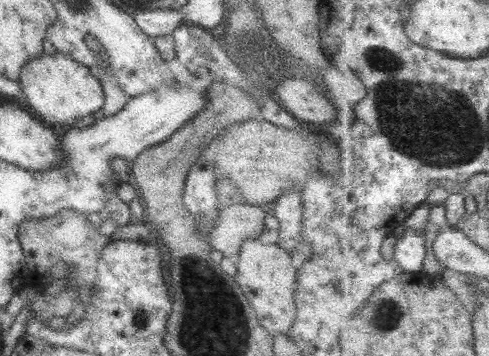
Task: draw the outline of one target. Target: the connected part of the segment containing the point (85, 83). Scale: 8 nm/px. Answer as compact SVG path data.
M59 51L31 59L21 68L17 81L27 104L51 124L73 125L77 118L97 112L104 103L101 83L92 75L91 69Z

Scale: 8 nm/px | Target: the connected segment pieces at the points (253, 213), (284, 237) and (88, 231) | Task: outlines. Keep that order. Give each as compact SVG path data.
M245 202L223 207L206 236L210 248L234 260L245 240L258 238L265 230L266 213L259 205Z
M283 191L270 206L273 216L279 223L278 240L275 243L292 255L300 243L303 208L300 191Z
M61 209L51 218L23 221L17 229L17 245L23 252L25 262L29 262L33 270L43 277L66 282L65 290L73 291L78 296L80 308L88 306L97 293L97 260L109 242L109 236L102 236L86 215L73 209Z

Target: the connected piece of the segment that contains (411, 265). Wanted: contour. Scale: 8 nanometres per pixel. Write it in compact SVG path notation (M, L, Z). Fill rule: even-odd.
M406 228L403 236L396 242L393 262L403 270L404 275L419 274L427 258L427 240L424 232L417 233Z

